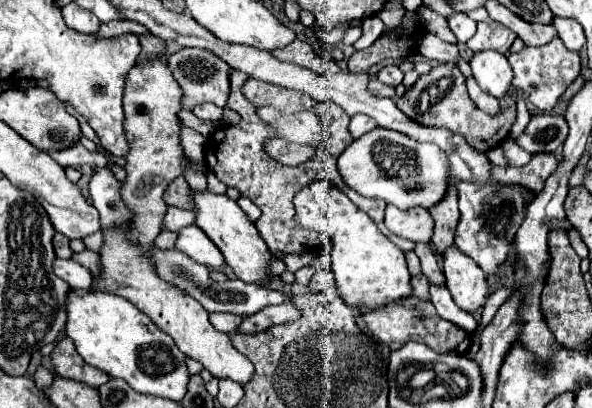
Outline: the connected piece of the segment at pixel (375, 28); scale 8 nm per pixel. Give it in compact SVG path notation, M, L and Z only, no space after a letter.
M370 17L370 19L364 19L362 21L362 37L354 43L354 49L356 51L362 51L366 47L370 47L384 31L384 23L380 21L380 17Z

